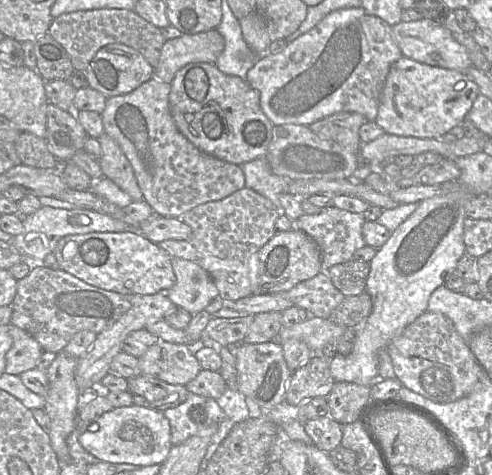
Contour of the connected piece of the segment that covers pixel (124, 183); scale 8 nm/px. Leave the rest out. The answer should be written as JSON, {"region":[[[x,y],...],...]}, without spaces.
{"region":[[[105,132],[98,138],[101,146],[100,166],[103,177],[112,180],[134,201],[143,200],[131,163],[117,142]]]}

